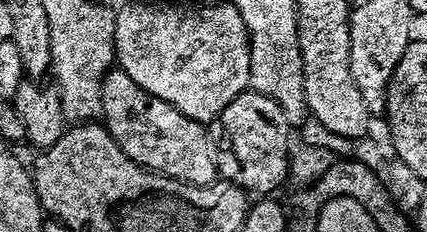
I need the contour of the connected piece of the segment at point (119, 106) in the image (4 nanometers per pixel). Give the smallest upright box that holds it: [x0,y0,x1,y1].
[100,67,217,185]

